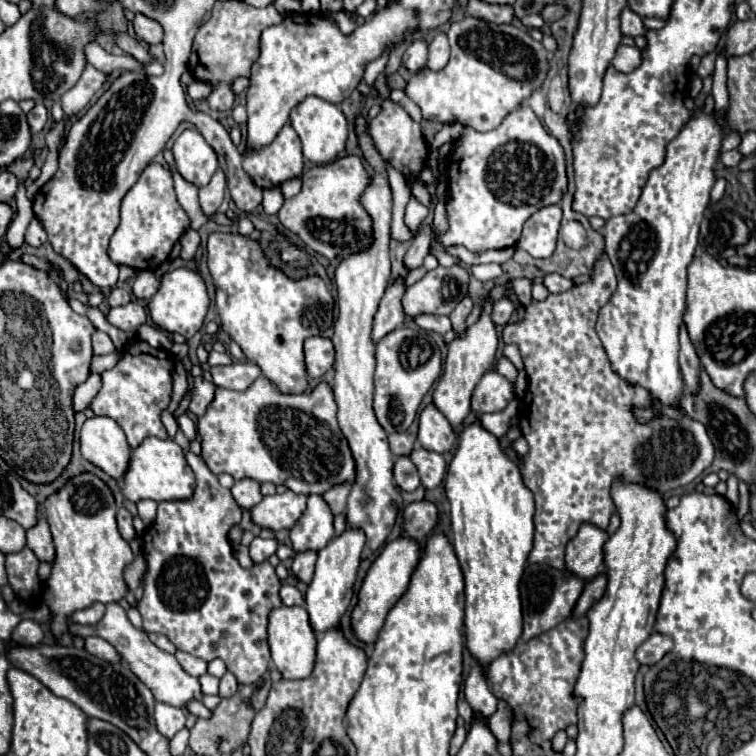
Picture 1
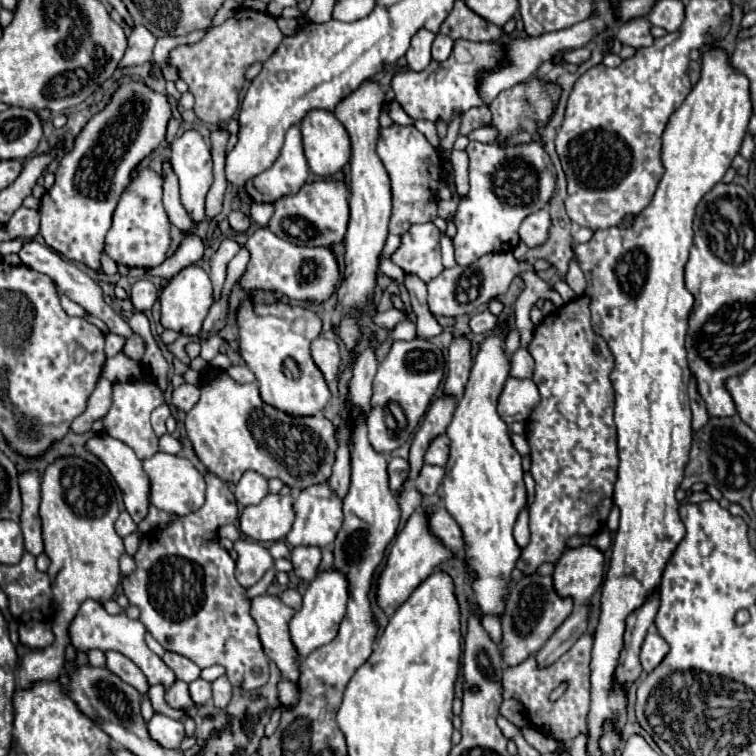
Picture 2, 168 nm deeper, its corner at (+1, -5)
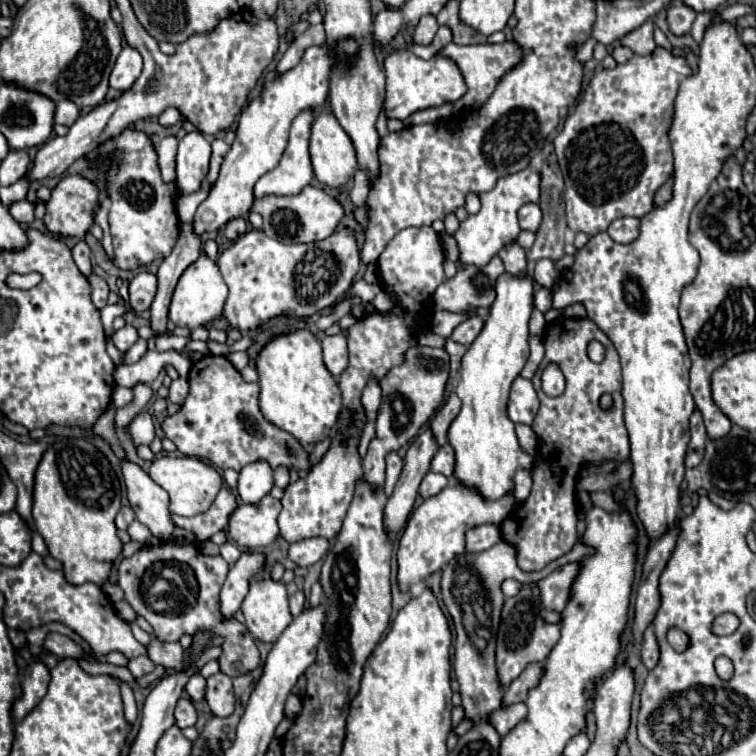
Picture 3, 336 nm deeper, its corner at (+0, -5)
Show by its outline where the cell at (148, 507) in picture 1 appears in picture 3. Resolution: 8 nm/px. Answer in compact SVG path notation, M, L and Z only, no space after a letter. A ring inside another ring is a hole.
M223 487L217 495L217 499L213 501L213 505L205 511L205 513L199 513L199 515L193 515L193 517L179 517L179 515L173 515L173 523L175 527L181 527L185 531L191 531L195 533L195 537L199 541L207 541L211 539L217 531L223 531L227 527L227 519L229 519L229 513L235 509L235 495Z

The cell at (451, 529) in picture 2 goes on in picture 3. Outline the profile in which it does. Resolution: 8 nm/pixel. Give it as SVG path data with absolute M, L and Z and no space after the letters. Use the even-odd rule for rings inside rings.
M477 525L467 529L465 533L465 543L469 553L481 553L493 547L493 543L497 543L499 539L501 539L501 531L497 525Z

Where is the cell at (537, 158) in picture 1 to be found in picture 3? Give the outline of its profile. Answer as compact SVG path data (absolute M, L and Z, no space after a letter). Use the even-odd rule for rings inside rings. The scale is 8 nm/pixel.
M525 167L519 173L505 175L497 181L497 185L491 191L485 191L479 195L481 209L475 215L467 215L465 221L461 221L459 229L455 231L455 241L461 251L461 261L467 265L483 267L489 263L493 255L499 253L509 243L515 243L519 235L519 223L517 223L517 211L525 203L539 203L541 195L541 171L535 171L533 167Z

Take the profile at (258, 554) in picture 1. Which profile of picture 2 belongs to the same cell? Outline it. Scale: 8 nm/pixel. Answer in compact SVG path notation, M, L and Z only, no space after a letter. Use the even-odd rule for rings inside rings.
M238 539L234 541L234 549L238 553L236 579L244 589L258 583L264 573L274 565L270 551L260 543L254 543L250 539Z

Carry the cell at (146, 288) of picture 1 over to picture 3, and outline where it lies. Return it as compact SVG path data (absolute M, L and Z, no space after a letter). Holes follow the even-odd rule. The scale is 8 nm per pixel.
M139 271L131 279L129 287L129 305L133 307L135 313L143 313L151 307L153 299L157 293L157 277L149 271Z

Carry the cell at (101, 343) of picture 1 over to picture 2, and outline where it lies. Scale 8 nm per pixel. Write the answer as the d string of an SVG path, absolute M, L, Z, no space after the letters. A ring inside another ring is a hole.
M114 333L106 335L106 355L114 357L116 353L120 353L124 349L124 343L126 343L126 337L122 337L122 335L114 335Z

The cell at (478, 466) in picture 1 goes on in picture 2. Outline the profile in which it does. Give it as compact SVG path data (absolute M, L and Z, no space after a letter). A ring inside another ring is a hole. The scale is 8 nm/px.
M492 333L480 343L480 349L474 357L470 379L466 383L464 395L456 403L454 417L452 417L448 431L446 431L446 435L450 439L450 459L444 467L446 477L442 481L444 505L446 505L448 513L458 521L458 525L464 533L464 541L466 541L464 555L466 555L470 567L478 573L478 579L472 581L472 589L476 593L476 601L478 601L484 615L486 613L502 615L502 611L504 611L504 599L506 599L510 571L514 569L514 565L520 557L520 547L514 541L512 527L516 523L520 509L526 505L526 487L522 481L524 471L520 465L522 457L518 455L518 451L514 449L514 445L510 441L510 427L500 419L500 415L496 411L498 397L504 389L508 375L510 375L510 355L504 351L504 335Z

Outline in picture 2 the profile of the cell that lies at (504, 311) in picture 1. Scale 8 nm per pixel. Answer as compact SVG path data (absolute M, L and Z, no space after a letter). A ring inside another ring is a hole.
M482 311L482 313L476 313L472 315L470 319L470 331L472 333L488 333L488 331L494 331L496 325L498 325L498 317L492 315L490 311Z

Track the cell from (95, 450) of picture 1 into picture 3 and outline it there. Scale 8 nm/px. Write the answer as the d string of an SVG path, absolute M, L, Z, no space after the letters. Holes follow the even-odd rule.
M129 459L121 461L121 471L127 485L127 497L137 519L145 523L155 537L169 539L175 527L169 513L167 491Z

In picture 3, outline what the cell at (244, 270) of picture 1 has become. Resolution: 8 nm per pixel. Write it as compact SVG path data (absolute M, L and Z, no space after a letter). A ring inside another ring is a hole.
M309 329L275 335L257 353L255 367L261 385L259 407L273 425L297 435L305 445L317 443L331 433L341 411L341 391L321 359L321 343Z

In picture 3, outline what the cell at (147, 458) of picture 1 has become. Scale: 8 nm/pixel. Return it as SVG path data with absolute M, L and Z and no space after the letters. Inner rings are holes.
M161 457L155 459L149 467L149 477L159 483L169 493L169 511L183 517L193 517L197 513L203 513L213 503L217 491L223 485L221 475L207 463L203 463L197 457Z

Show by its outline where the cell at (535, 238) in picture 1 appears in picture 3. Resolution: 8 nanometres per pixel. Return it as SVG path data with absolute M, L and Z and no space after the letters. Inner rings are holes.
M523 205L521 211L519 211L519 227L525 229L525 231L531 231L531 233L537 233L539 225L543 221L543 213L539 209L539 205Z

